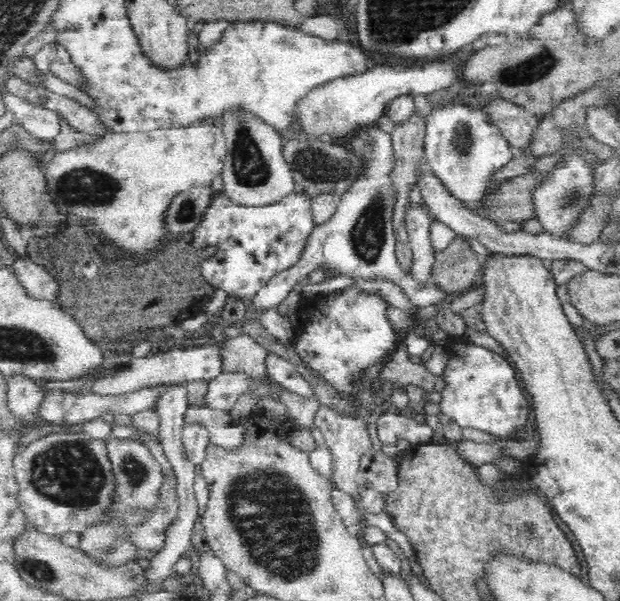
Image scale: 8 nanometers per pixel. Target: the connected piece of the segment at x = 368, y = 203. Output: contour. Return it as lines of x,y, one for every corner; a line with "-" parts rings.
376,124
348,138
344,145
363,158
367,168
365,175
360,175
357,183
345,195
338,197
338,208
331,219
321,225
315,225
308,235
298,262
273,276
273,279
256,294
253,304
256,312
277,308
297,283
301,283
310,272
322,270
324,267
335,268
338,274
348,274
355,279
364,278
366,281
371,281
374,278
383,278
393,282
402,287
403,292
418,308
448,304
451,298
441,292
436,285
418,283
397,261
396,239
392,226
394,193
388,177
394,166
391,134
382,131
379,124

